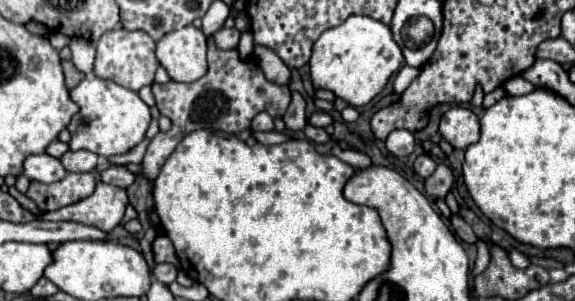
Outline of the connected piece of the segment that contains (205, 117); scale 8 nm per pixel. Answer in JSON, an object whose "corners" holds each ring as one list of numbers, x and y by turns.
{"corners":[[213,37,207,39,207,47,209,47,207,51,209,71,201,79,193,83,169,81,165,85,159,85,159,83,151,85,151,91,155,95,161,115,167,115,173,125,167,133,157,133,147,147,141,167,143,167,143,173,149,177,149,183,155,181,155,177,161,171,161,165,187,133,197,129,213,129,213,131,235,135,249,129,251,119,259,111,267,111,271,117,281,117,289,107,289,101,291,101,289,87,267,81,261,67,255,61,241,61,237,49,233,51,217,49,213,43]]}

